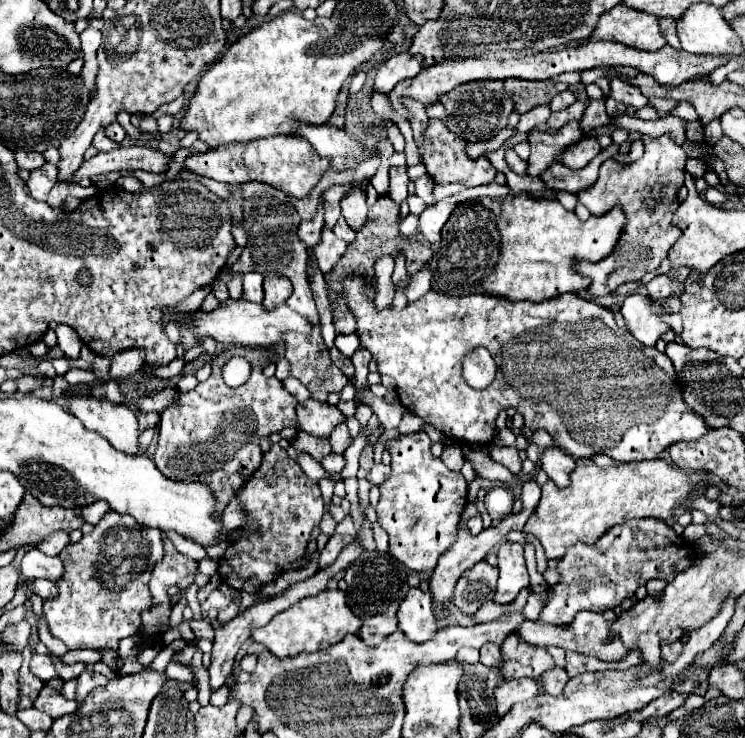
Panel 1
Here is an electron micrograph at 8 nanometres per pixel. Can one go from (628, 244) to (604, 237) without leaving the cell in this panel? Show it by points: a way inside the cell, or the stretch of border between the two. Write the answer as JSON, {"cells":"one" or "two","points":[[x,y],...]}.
{"cells":"two","points":[[576,265],[580,260],[597,262],[608,256],[617,244],[620,234],[626,225],[626,217],[620,207],[615,207],[600,217],[592,216]]}

